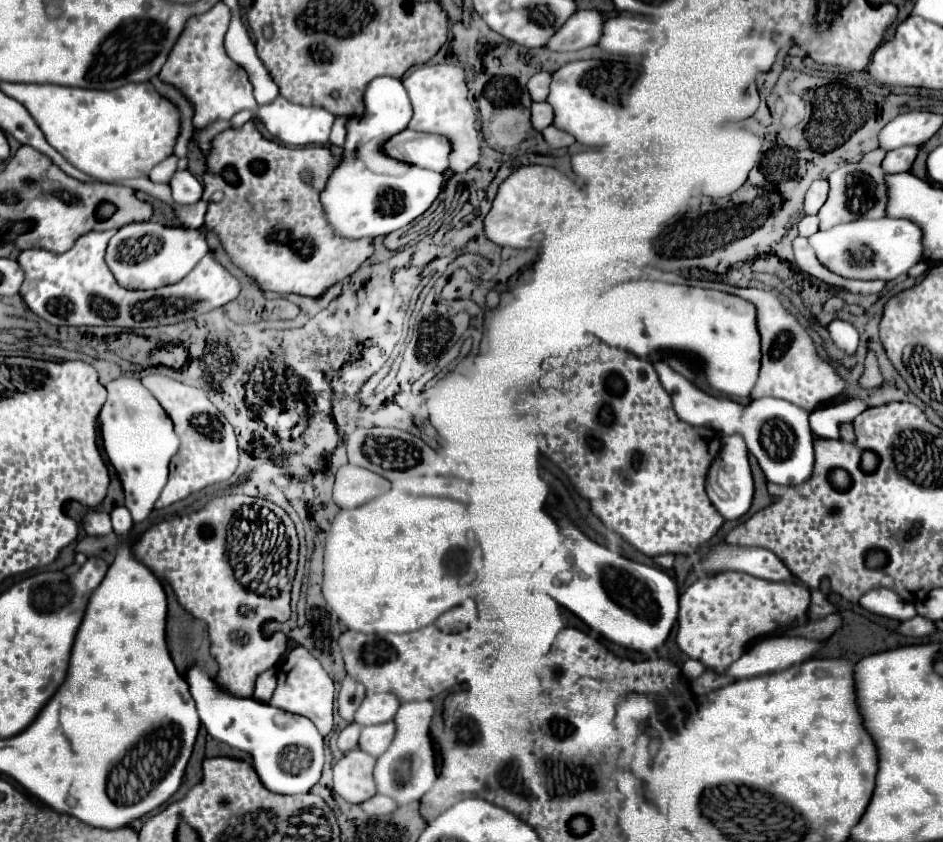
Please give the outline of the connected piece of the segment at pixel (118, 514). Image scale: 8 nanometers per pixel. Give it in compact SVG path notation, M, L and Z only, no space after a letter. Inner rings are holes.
M125 506L113 508L113 512L111 512L111 522L113 522L113 530L119 532L119 534L127 534L129 528L131 528L131 524L133 524L131 514L129 514L129 510L127 510Z

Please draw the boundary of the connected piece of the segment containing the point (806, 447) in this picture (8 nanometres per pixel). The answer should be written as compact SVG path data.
M655 360L653 366L659 374L663 388L671 396L675 414L683 422L691 426L705 426L721 434L741 434L745 438L749 452L757 458L769 482L801 484L809 478L813 470L813 432L807 422L807 410L801 410L799 406L793 406L791 402L779 398L759 398L751 400L749 404L737 404L729 398L715 398L693 386L667 362Z

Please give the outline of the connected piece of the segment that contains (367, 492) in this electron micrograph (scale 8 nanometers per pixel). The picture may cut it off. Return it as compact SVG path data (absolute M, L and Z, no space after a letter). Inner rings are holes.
M345 464L337 470L335 488L333 488L333 502L339 508L357 508L375 496L387 492L391 488L389 480L373 474L371 470Z

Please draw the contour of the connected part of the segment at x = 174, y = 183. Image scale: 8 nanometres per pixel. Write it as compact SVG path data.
M177 170L169 184L173 190L173 200L177 204L195 204L203 194L201 184L189 170Z

